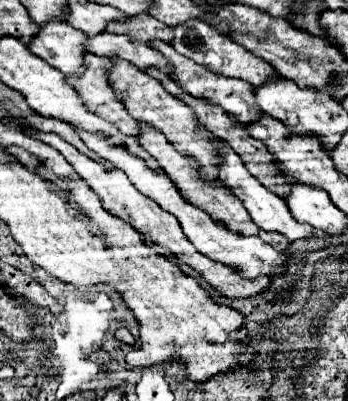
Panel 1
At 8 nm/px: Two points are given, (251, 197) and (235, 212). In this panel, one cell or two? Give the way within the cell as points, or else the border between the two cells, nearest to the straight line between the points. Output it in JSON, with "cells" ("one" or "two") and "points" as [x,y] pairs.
{"cells":"two","points":[[219,179],[223,181],[225,186],[232,188],[233,194],[245,205],[253,222],[259,228],[266,231],[279,232],[279,234],[288,238]]}

